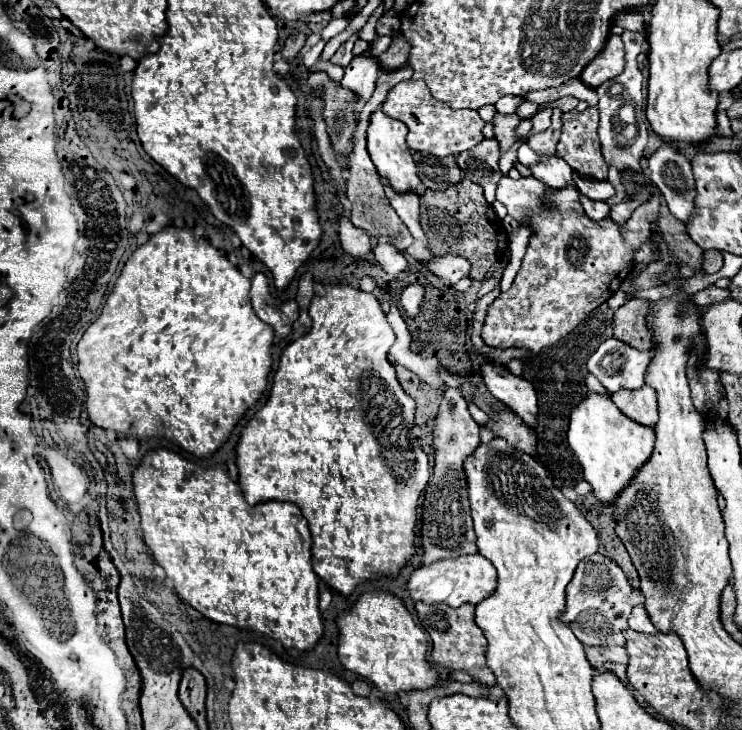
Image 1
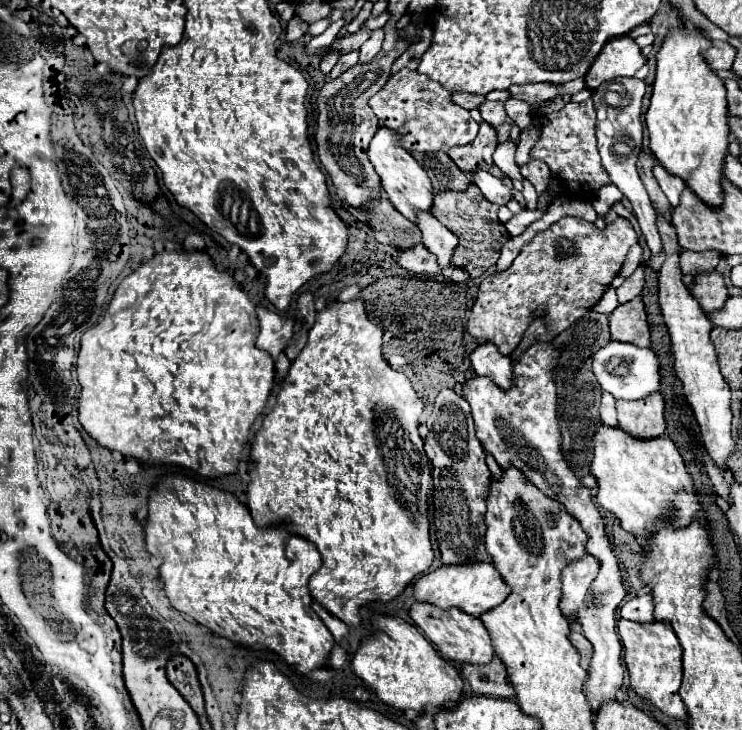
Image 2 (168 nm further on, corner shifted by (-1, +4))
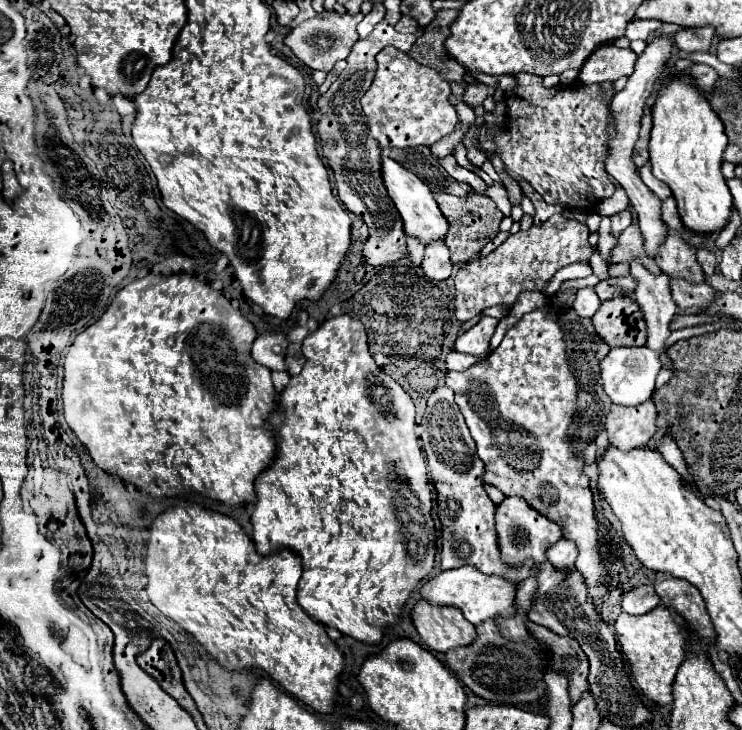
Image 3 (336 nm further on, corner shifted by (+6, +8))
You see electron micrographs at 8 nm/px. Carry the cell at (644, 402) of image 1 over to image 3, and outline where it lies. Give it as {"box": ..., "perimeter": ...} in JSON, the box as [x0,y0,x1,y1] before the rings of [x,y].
{"box":[605,400,657,450],"perimeter":[[[651,400],[639,404],[637,408],[613,404],[605,422],[609,444],[619,450],[643,448],[655,434],[655,416],[657,412]]]}

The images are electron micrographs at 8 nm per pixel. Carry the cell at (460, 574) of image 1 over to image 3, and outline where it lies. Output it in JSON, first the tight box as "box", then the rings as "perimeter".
{"box":[421,566,517,626],"perimeter":[[[471,566],[445,570],[439,576],[425,580],[421,588],[421,596],[439,606],[457,606],[463,612],[463,616],[475,626],[489,618],[513,618],[517,612],[515,584],[499,576],[485,576]]]}

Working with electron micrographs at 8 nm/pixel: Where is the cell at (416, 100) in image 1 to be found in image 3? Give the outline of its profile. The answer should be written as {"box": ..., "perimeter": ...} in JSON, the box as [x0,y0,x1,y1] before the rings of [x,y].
{"box":[361,46,457,150],"perimeter":[[[387,46],[377,54],[377,74],[373,78],[371,88],[363,94],[361,106],[363,106],[363,114],[369,120],[371,136],[379,142],[379,146],[383,150],[387,150],[387,148],[433,146],[437,140],[447,136],[457,124],[457,112],[449,104],[449,94],[451,94],[451,88],[441,78],[441,74],[437,70],[421,66],[409,54],[405,54],[405,52],[401,52],[401,50],[393,48],[393,46]]]}

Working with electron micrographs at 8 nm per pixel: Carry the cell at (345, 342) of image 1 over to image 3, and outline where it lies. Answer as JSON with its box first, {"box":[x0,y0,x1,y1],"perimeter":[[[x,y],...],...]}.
{"box":[251,314,437,644],"perimeter":[[[341,314],[337,318],[331,318],[329,322],[321,324],[313,334],[309,334],[303,342],[303,354],[305,364],[301,374],[293,376],[289,386],[279,394],[279,408],[271,414],[269,422],[273,424],[275,438],[277,438],[277,456],[271,468],[267,468],[255,482],[257,490],[257,502],[253,508],[251,524],[253,524],[253,542],[261,556],[269,556],[275,550],[291,550],[295,552],[303,562],[303,574],[299,580],[297,590],[297,602],[299,606],[317,622],[337,628],[341,634],[351,636],[365,644],[379,644],[383,640],[383,628],[395,626],[397,616],[401,616],[401,610],[405,602],[409,600],[411,592],[419,586],[419,582],[431,578],[433,566],[435,566],[435,552],[437,552],[437,534],[435,524],[431,518],[431,506],[433,506],[433,484],[427,478],[427,466],[423,458],[423,450],[415,436],[415,404],[409,398],[409,394],[391,378],[387,376],[369,354],[367,344],[367,332],[361,322],[353,320],[347,314]]]}

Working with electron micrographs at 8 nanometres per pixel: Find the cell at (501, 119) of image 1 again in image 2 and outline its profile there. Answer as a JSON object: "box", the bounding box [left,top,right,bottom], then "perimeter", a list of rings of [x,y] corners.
{"box":[478,100,508,128],"perimeter":[[[486,100],[478,110],[480,110],[484,122],[488,122],[492,128],[498,128],[498,126],[508,118],[502,102],[488,102],[488,100]]]}

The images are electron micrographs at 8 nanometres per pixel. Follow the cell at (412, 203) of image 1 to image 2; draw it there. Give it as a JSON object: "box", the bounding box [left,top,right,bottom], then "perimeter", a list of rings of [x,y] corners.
{"box":[416,210,456,268],"perimeter":[[[416,210],[416,226],[422,232],[422,244],[426,246],[428,252],[432,252],[434,256],[438,256],[442,268],[450,266],[450,258],[452,258],[452,250],[456,248],[456,236],[442,224],[438,224],[438,220],[434,220],[432,214]]]}

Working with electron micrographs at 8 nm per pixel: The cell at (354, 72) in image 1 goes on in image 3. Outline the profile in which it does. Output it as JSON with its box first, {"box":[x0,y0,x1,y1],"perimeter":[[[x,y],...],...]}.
{"box":[357,2,385,38],"perimeter":[[[375,2],[375,4],[373,4],[373,10],[371,10],[371,12],[359,22],[359,26],[357,26],[359,36],[363,38],[363,36],[371,34],[371,30],[375,28],[375,24],[379,24],[379,20],[383,20],[383,16],[385,16],[385,6],[383,6],[381,2]]]}

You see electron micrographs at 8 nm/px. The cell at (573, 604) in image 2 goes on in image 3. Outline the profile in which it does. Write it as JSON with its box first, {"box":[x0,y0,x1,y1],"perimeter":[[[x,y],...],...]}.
{"box":[547,538,577,568],"perimeter":[[[561,538],[557,544],[547,548],[547,560],[557,568],[571,568],[575,564],[575,558],[577,558],[577,548],[567,538]]]}

